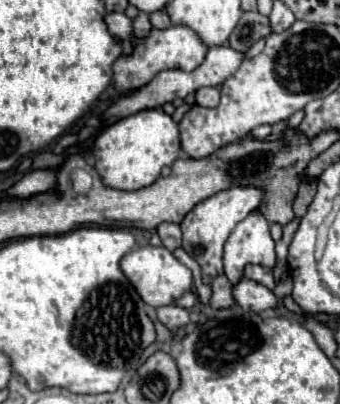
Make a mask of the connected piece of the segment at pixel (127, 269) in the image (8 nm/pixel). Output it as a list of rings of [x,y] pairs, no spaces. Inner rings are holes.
[[[153,245],[135,247],[131,253],[127,253],[123,257],[123,261],[119,265],[121,265],[125,277],[131,281],[131,285],[135,285],[135,291],[151,307],[171,305],[175,299],[179,299],[183,293],[187,293],[193,283],[191,271],[183,263],[179,263],[175,259],[175,255],[163,245],[161,247],[153,247]]]

